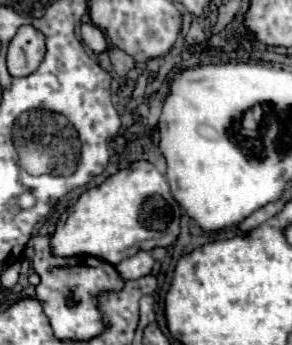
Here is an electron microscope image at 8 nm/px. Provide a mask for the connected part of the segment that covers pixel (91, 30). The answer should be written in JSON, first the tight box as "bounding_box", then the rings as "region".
{"bounding_box":[81,24,107,52],"region":[[[81,24],[81,38],[93,52],[101,52],[107,48],[103,32],[93,24]]]}

